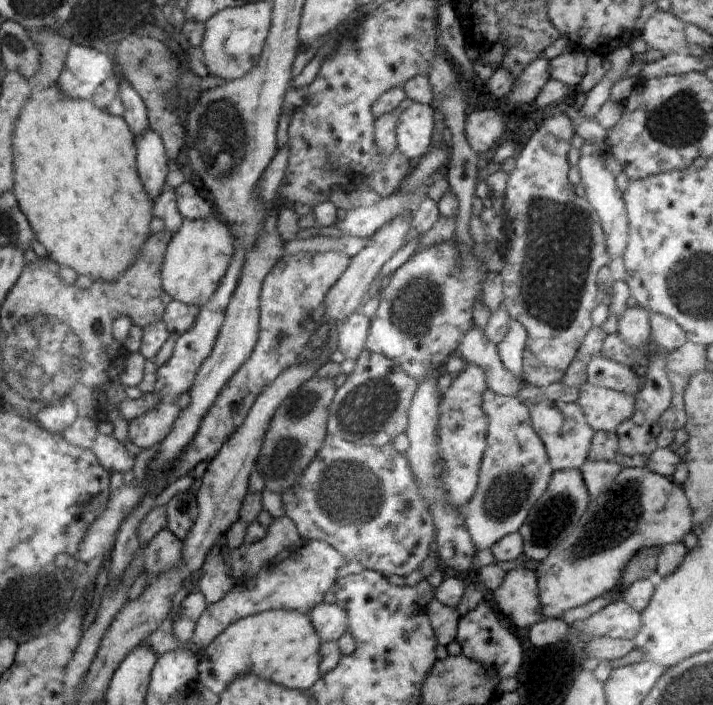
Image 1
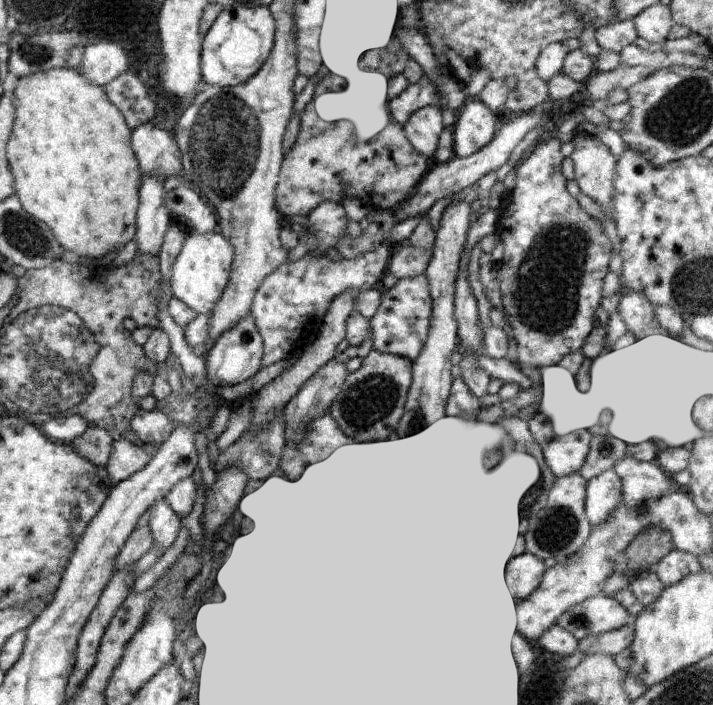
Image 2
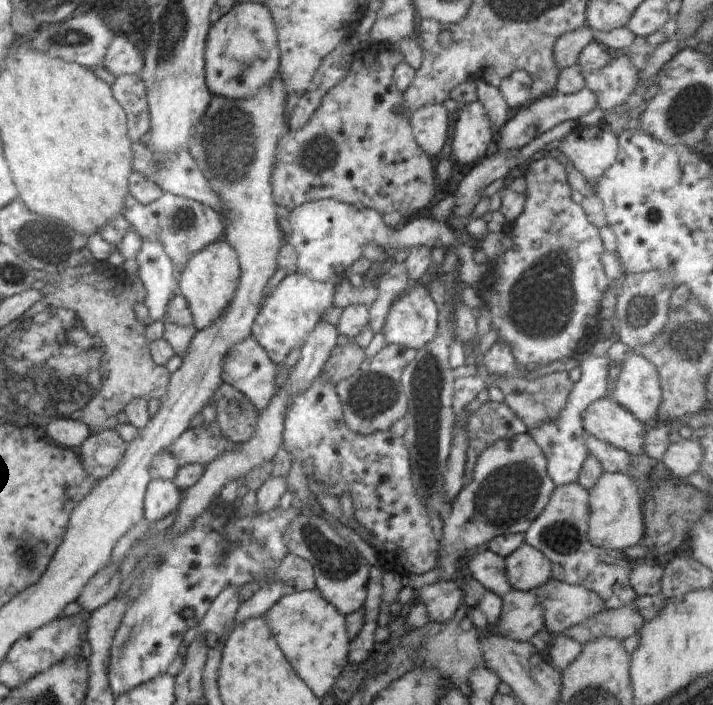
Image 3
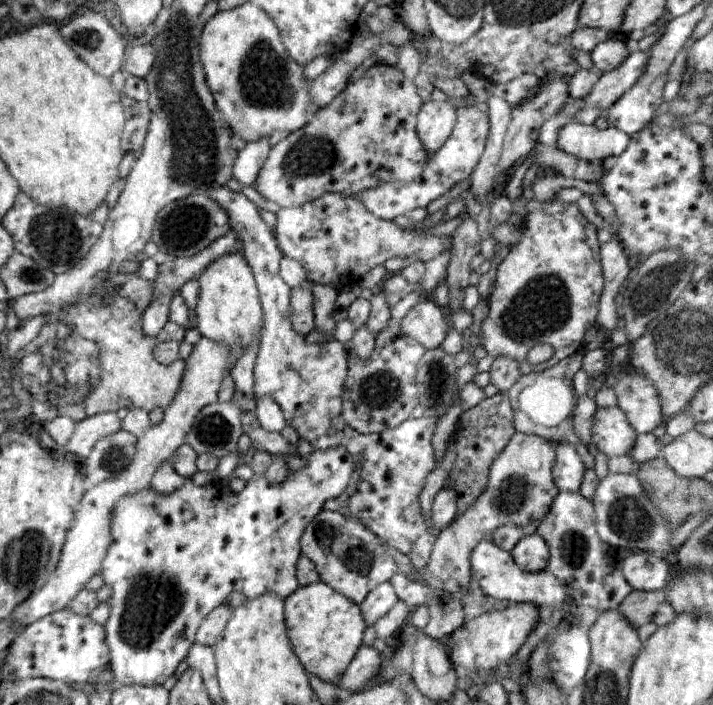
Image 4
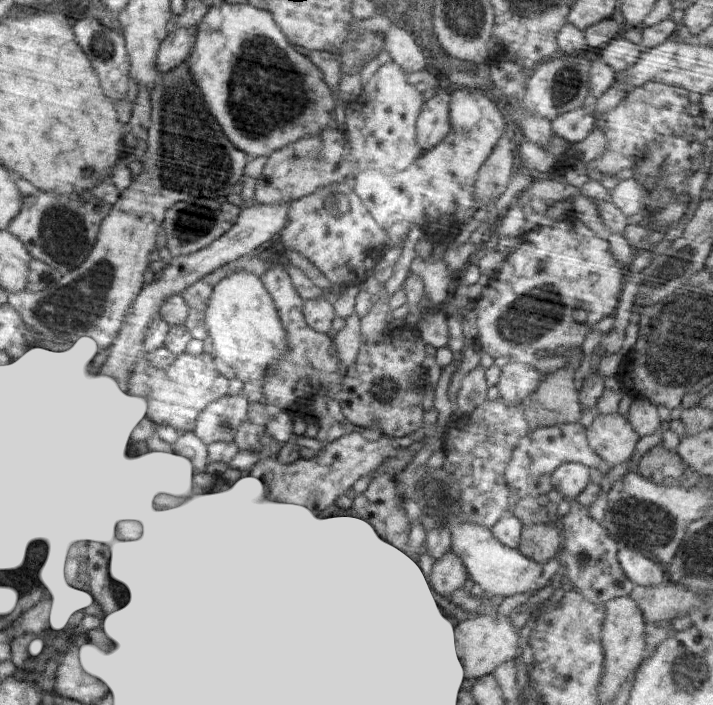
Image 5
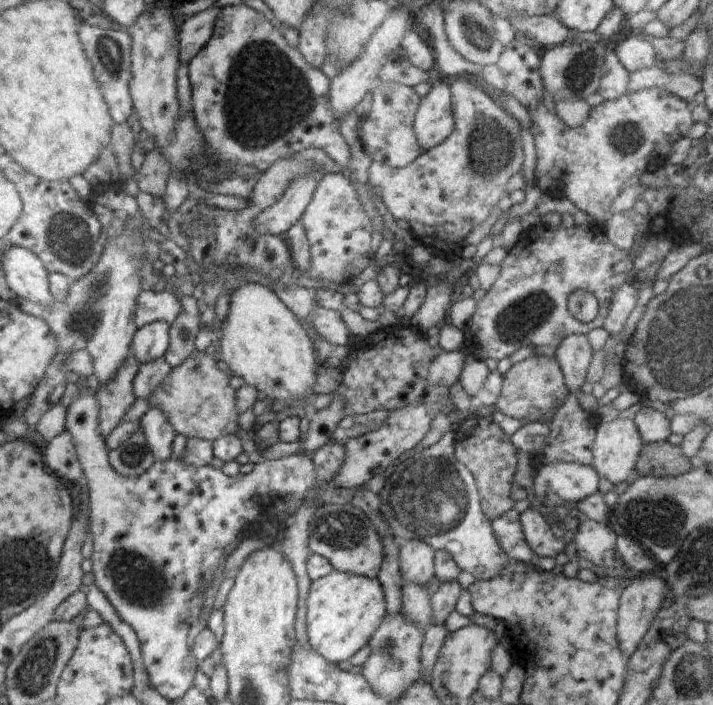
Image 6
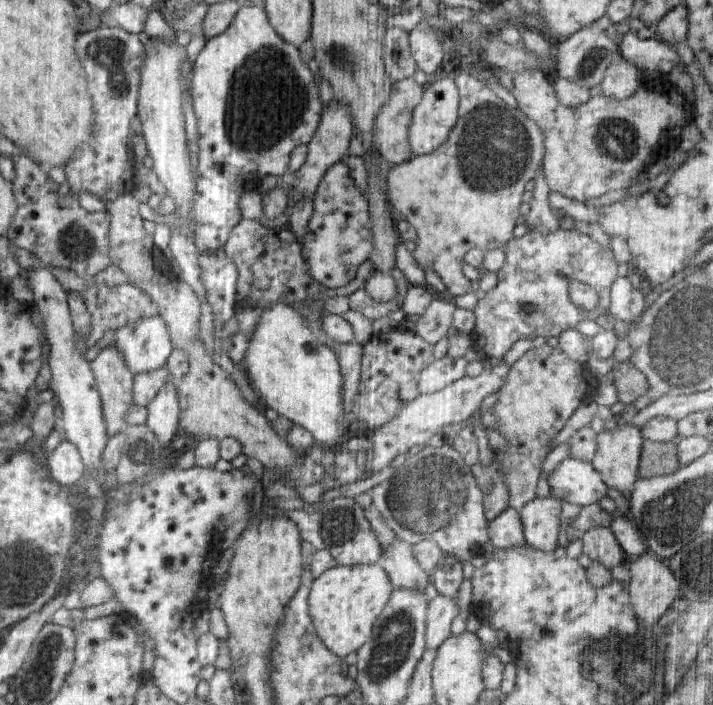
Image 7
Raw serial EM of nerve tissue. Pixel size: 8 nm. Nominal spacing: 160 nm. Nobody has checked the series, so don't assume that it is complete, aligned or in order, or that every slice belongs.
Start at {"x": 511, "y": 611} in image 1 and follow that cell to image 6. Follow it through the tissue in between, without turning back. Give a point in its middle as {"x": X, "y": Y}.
{"x": 537, "y": 533}

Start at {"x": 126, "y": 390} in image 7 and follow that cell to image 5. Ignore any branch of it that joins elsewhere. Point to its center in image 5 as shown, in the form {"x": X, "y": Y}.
{"x": 187, "y": 157}

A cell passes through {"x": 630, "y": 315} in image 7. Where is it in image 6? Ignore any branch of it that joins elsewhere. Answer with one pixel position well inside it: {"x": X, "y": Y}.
{"x": 623, "y": 302}

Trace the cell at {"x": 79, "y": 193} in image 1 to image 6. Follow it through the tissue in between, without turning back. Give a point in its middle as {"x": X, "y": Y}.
{"x": 27, "y": 82}

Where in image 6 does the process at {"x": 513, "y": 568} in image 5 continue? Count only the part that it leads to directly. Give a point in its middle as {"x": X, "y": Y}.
{"x": 429, "y": 496}

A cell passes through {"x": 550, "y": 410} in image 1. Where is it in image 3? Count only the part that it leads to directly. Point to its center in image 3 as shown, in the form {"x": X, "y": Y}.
{"x": 563, "y": 438}

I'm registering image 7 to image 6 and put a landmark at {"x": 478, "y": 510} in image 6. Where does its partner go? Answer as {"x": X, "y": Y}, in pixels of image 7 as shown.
{"x": 478, "y": 510}

